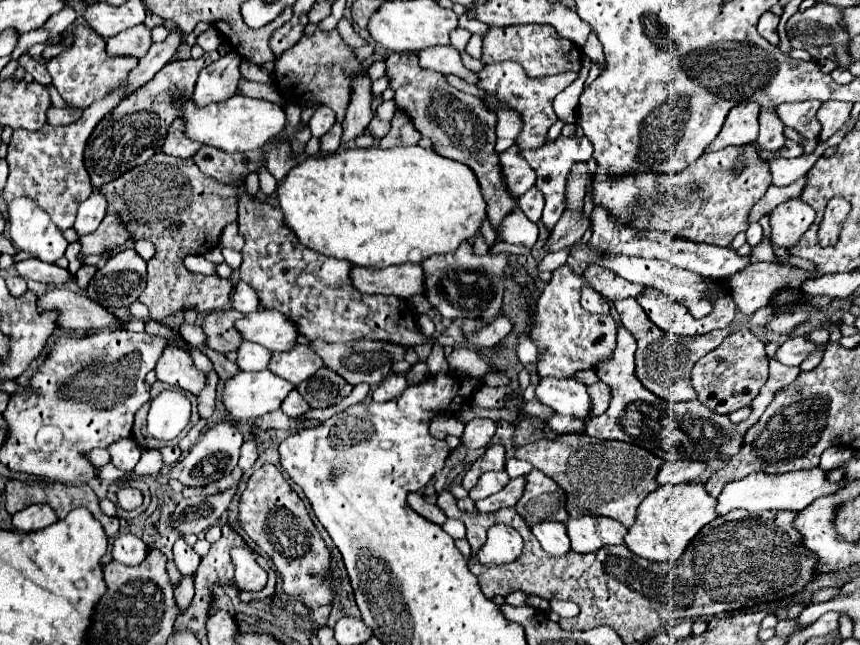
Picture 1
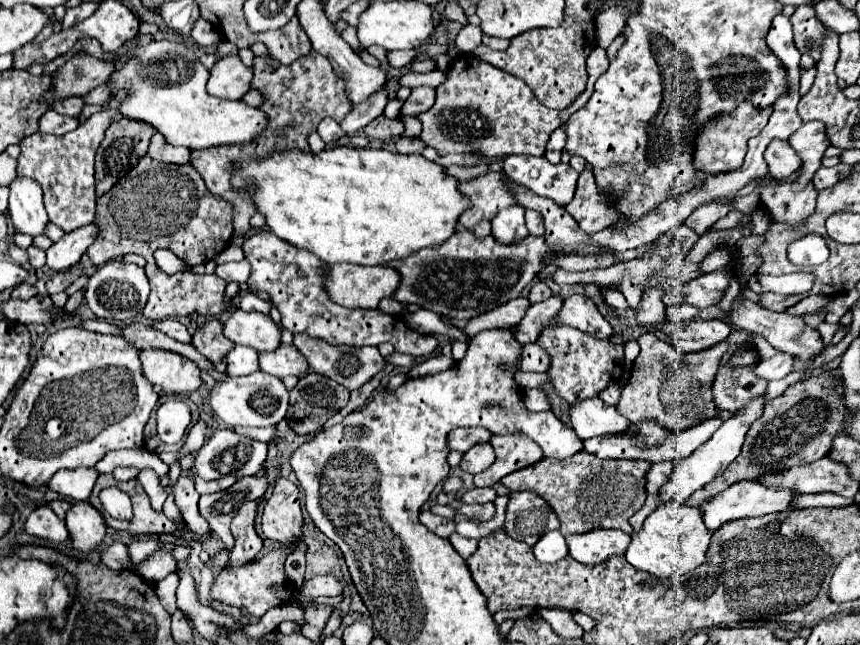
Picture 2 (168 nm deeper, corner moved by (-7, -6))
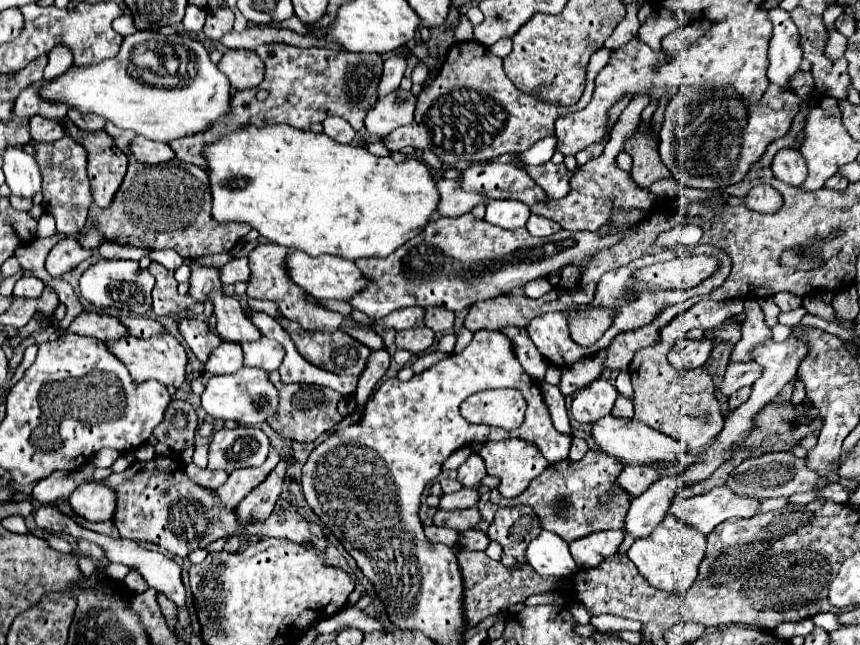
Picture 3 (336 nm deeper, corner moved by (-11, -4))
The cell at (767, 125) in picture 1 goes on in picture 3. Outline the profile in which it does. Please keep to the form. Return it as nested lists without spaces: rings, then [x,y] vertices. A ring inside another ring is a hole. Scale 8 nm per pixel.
[[[783,147],[775,155],[775,159],[771,163],[771,171],[779,181],[799,187],[807,177],[805,157],[795,147]]]

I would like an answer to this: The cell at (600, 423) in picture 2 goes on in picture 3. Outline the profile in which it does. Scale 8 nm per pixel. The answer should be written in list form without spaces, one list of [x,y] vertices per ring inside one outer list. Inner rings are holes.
[[[607,415],[601,417],[599,421],[595,421],[591,435],[595,439],[595,443],[609,455],[617,457],[619,461],[623,461],[625,465],[645,465],[645,463],[655,463],[655,461],[675,461],[679,457],[683,457],[687,453],[687,447],[679,441],[675,441],[669,435],[663,435],[655,429],[651,429],[649,425],[643,425],[641,421],[635,419],[625,419],[625,417],[615,417],[615,415]]]

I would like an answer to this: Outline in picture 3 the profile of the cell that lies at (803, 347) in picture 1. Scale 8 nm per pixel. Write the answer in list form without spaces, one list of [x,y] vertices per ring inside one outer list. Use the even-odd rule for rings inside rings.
[[[755,361],[749,363],[733,363],[727,367],[725,379],[721,383],[721,391],[731,397],[739,387],[745,385],[753,385],[759,379],[759,373],[763,373],[763,369],[759,369],[759,365]]]

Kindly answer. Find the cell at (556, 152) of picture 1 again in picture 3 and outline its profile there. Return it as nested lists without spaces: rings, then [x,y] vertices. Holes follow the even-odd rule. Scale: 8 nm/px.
[[[547,161],[537,167],[527,165],[525,169],[533,177],[533,181],[539,187],[543,187],[543,191],[547,193],[549,199],[561,199],[569,193],[569,181],[573,177],[573,171],[569,171],[563,163],[555,165],[551,161]]]

